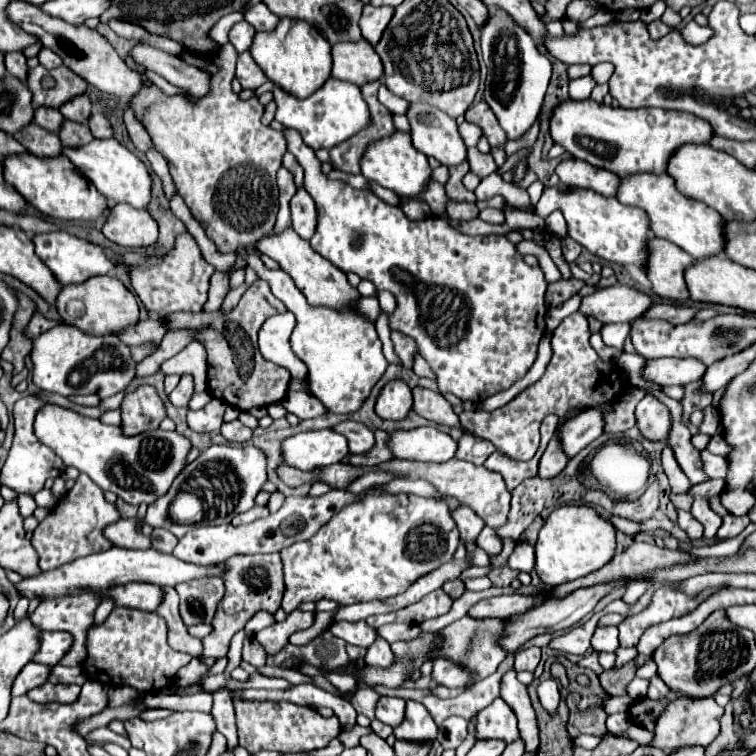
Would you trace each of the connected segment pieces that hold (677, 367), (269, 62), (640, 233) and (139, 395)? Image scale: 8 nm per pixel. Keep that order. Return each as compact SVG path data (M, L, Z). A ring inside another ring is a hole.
M656 358L646 360L642 376L658 386L686 384L702 378L706 366L696 358Z
M282 18L274 32L258 32L250 54L270 82L298 98L312 96L330 78L330 44L314 26L304 24L304 20Z
M544 188L542 198L536 204L536 214L544 218L546 214L562 210L568 222L568 236L578 244L586 246L594 256L600 256L608 262L616 262L620 266L638 266L646 272L646 260L650 258L648 242L650 242L650 220L646 214L634 206L624 206L616 198L606 198L592 190L560 190L560 188Z
M142 384L136 390L126 392L122 400L122 432L126 436L138 436L142 432L154 430L166 418L166 406L160 400L154 386Z

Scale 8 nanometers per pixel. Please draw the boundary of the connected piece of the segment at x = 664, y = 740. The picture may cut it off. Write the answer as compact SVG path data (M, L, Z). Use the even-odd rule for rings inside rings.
M688 696L686 698L672 700L666 706L666 712L662 712L662 716L658 718L658 724L654 728L656 730L656 736L654 736L652 746L658 746L658 748L662 748L668 754L674 752L680 746L686 746L686 744L708 746L720 734L720 718L722 718L722 712L724 712L724 708L720 708L714 702L712 696L706 696L702 700L690 700Z

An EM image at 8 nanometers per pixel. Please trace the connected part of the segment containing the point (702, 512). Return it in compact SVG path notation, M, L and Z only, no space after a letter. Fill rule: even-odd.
M694 504L690 512L704 526L704 538L714 538L716 530L722 524L722 518L710 508L710 504Z

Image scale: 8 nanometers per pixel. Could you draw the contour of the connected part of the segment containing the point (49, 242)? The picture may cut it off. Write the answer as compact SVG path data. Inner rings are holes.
M50 232L50 234L36 234L34 236L36 254L42 258L42 262L52 270L56 280L60 284L82 284L92 276L110 274L114 270L114 260L108 256L108 250L104 246L92 244L88 240L76 238L66 232Z

